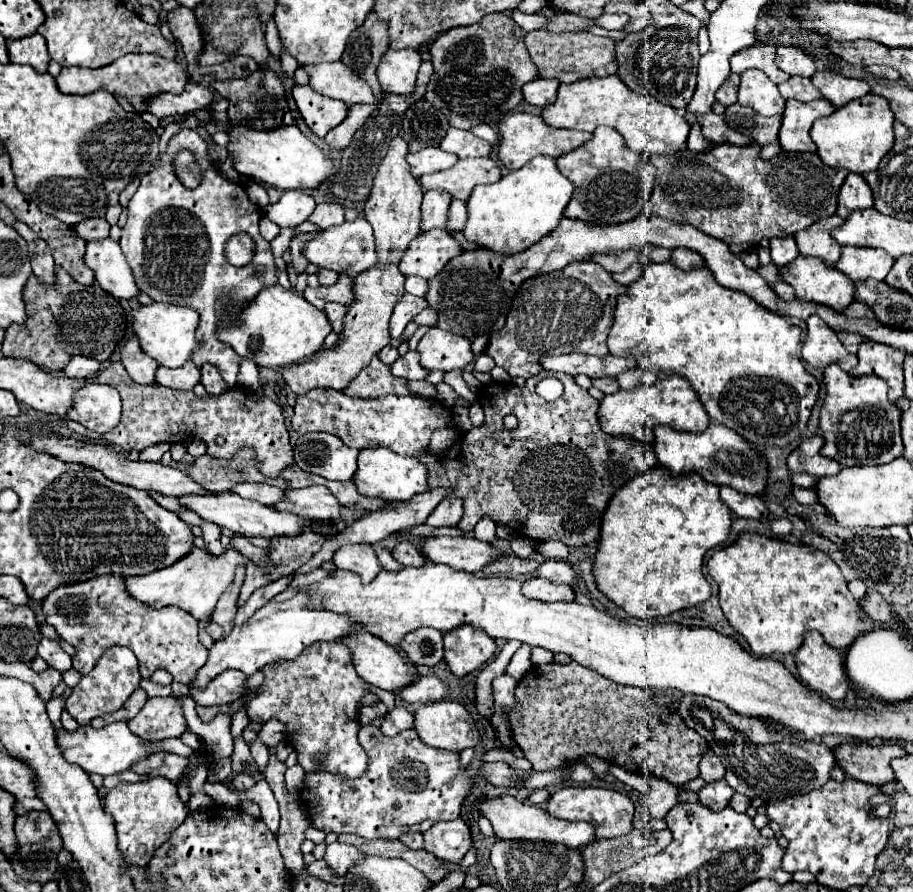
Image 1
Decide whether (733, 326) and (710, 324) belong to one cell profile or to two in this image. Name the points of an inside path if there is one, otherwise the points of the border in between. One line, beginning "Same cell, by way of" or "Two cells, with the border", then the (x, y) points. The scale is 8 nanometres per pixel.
Same cell, by way of (730, 328)

